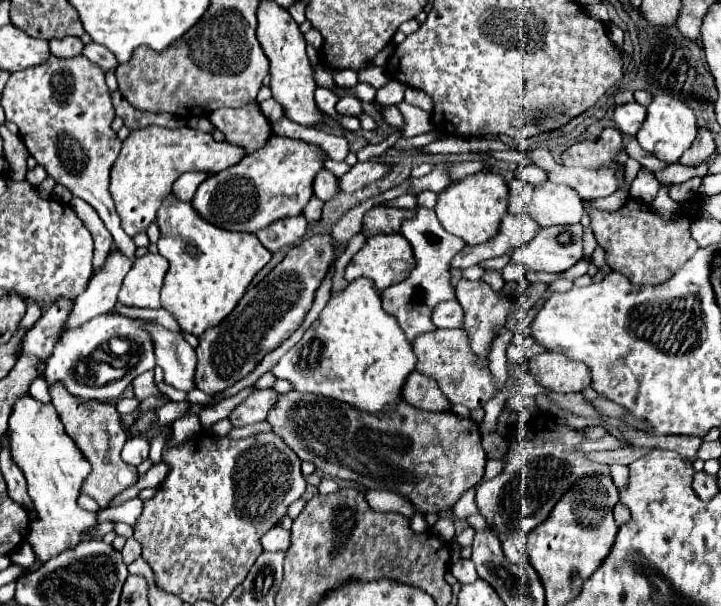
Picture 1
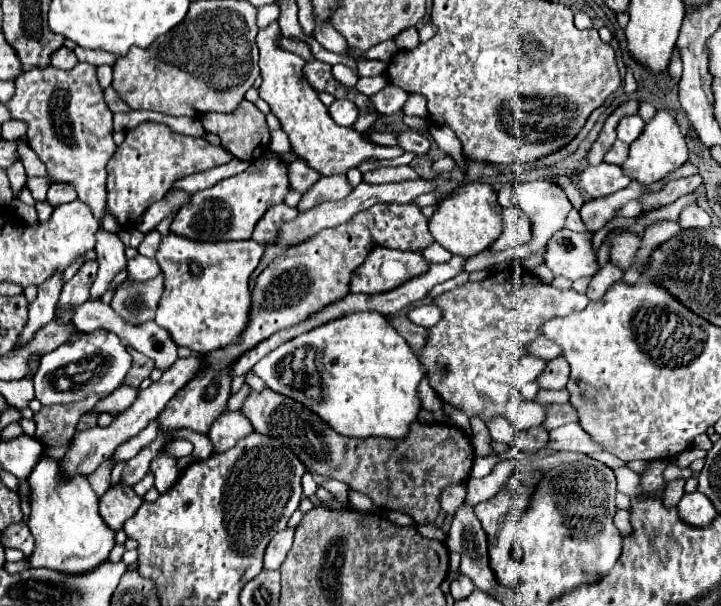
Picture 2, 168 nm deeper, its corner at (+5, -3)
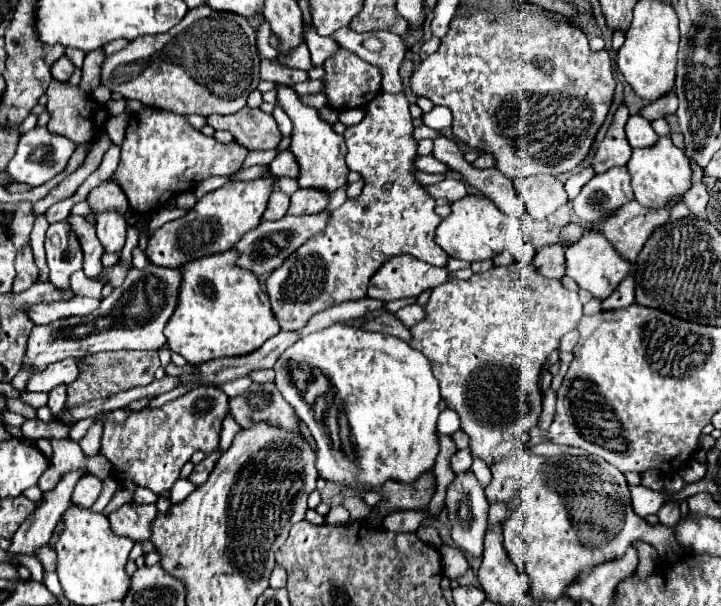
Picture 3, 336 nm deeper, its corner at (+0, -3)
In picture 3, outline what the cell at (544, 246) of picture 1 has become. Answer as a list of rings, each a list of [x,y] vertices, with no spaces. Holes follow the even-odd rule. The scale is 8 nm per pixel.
[[[587,233],[579,243],[567,247],[567,275],[599,301],[607,299],[615,291],[615,287],[627,277],[629,271],[631,263],[623,261],[601,233]]]

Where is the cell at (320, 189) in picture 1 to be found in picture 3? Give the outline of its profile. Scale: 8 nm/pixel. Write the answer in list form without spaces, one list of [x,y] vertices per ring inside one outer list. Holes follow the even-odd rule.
[[[289,151],[279,153],[279,155],[273,159],[273,163],[269,165],[269,169],[271,169],[277,177],[291,177],[291,179],[297,179],[297,175],[299,175],[297,161],[295,161],[293,153],[289,153]]]

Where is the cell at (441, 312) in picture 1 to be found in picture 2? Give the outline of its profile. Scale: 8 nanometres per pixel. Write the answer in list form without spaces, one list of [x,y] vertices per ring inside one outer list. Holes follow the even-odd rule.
[[[430,303],[430,305],[420,305],[420,307],[412,309],[412,311],[408,313],[408,317],[410,317],[410,321],[416,323],[416,325],[432,327],[432,325],[436,325],[436,323],[440,321],[442,313],[440,313],[440,307],[436,307],[434,303]]]

